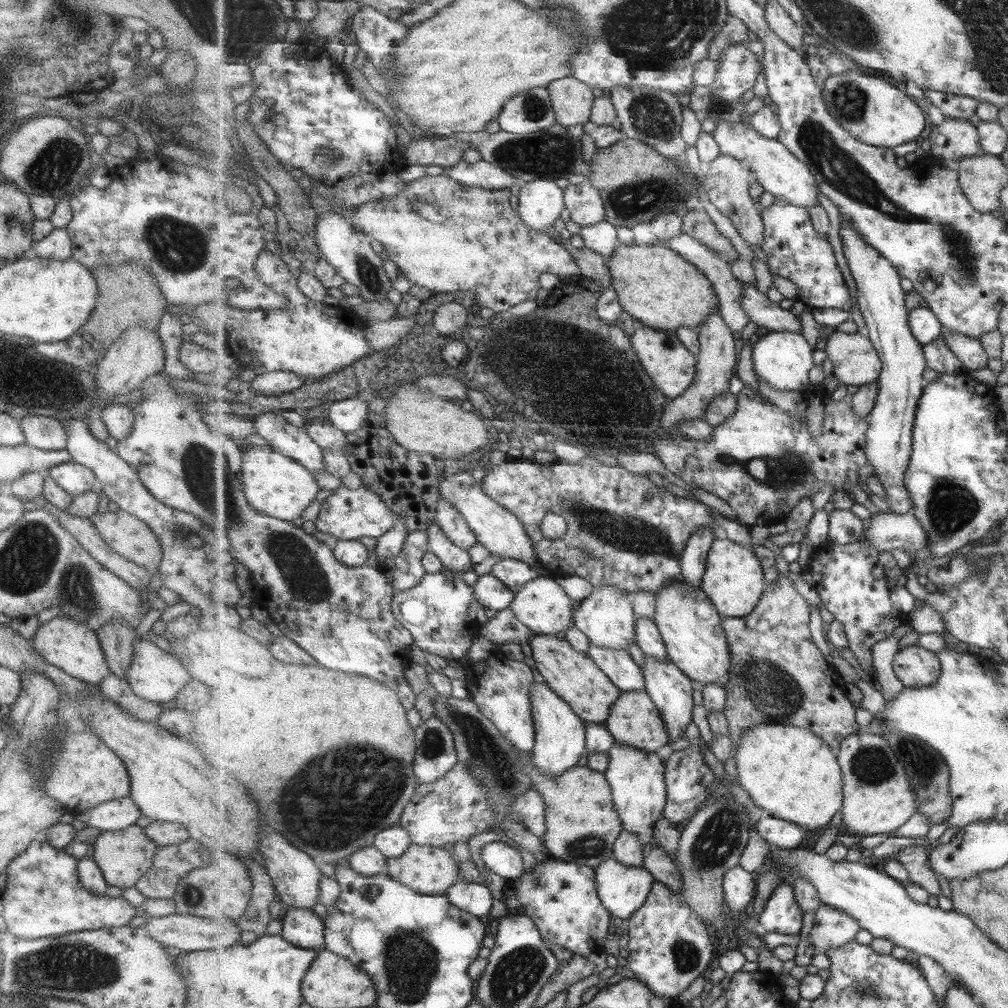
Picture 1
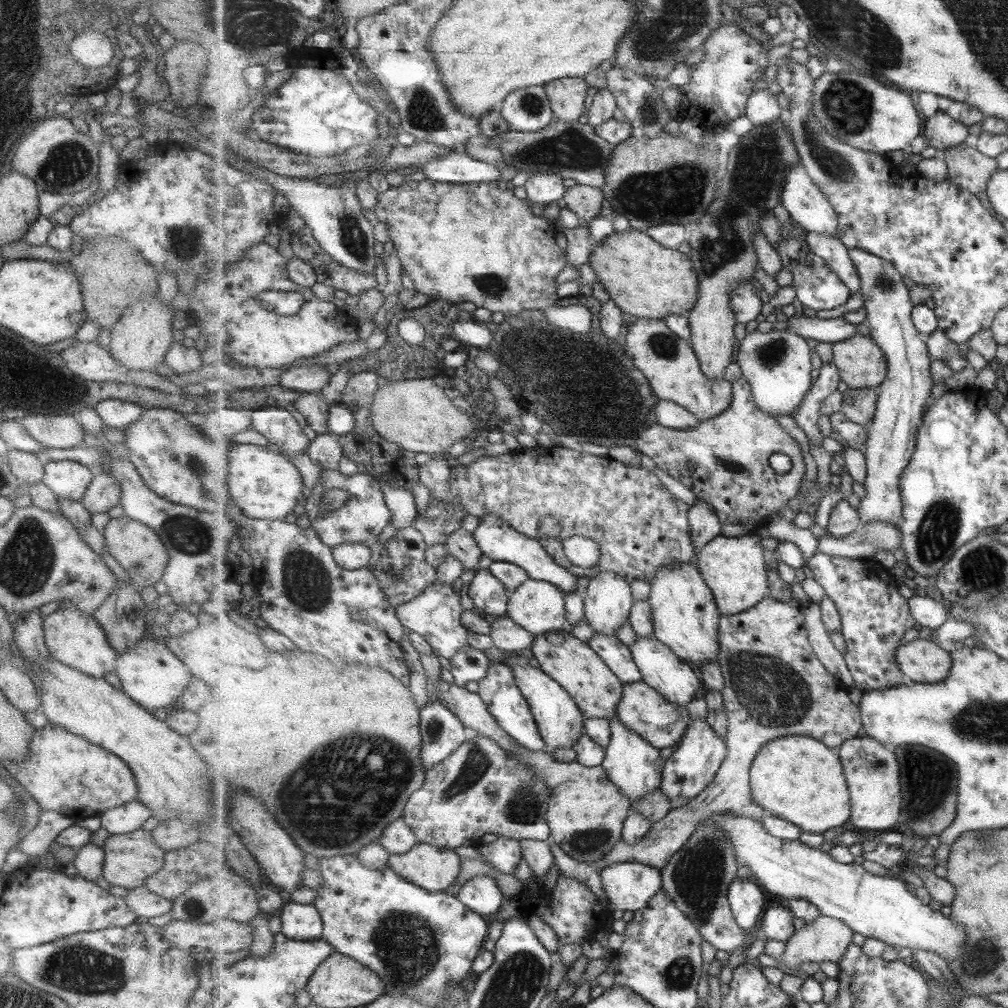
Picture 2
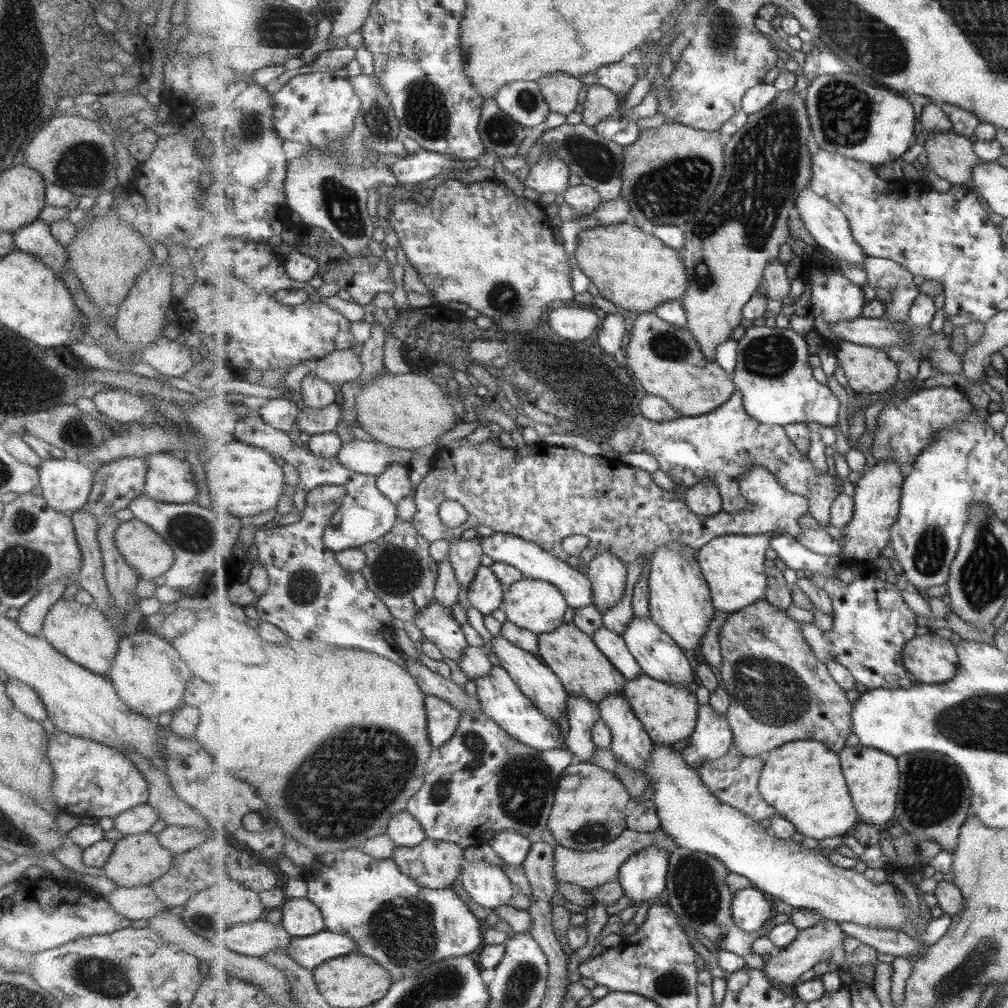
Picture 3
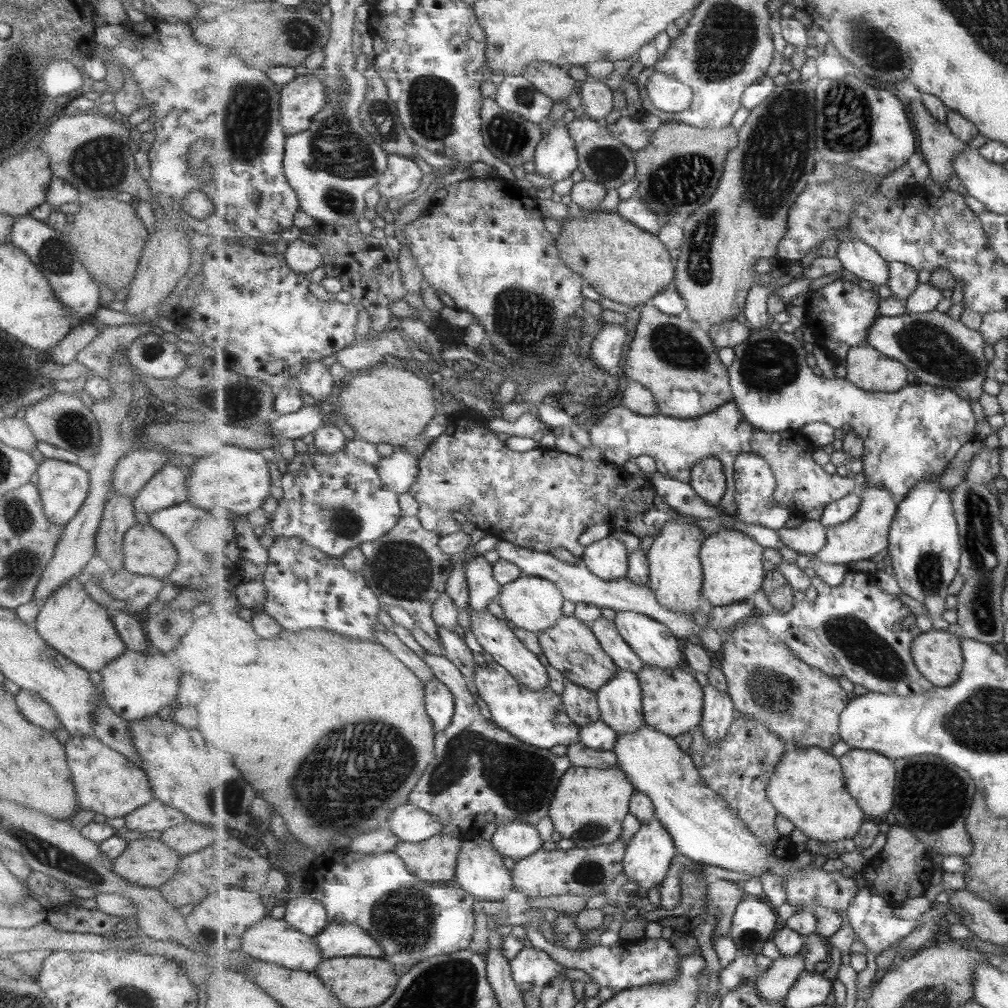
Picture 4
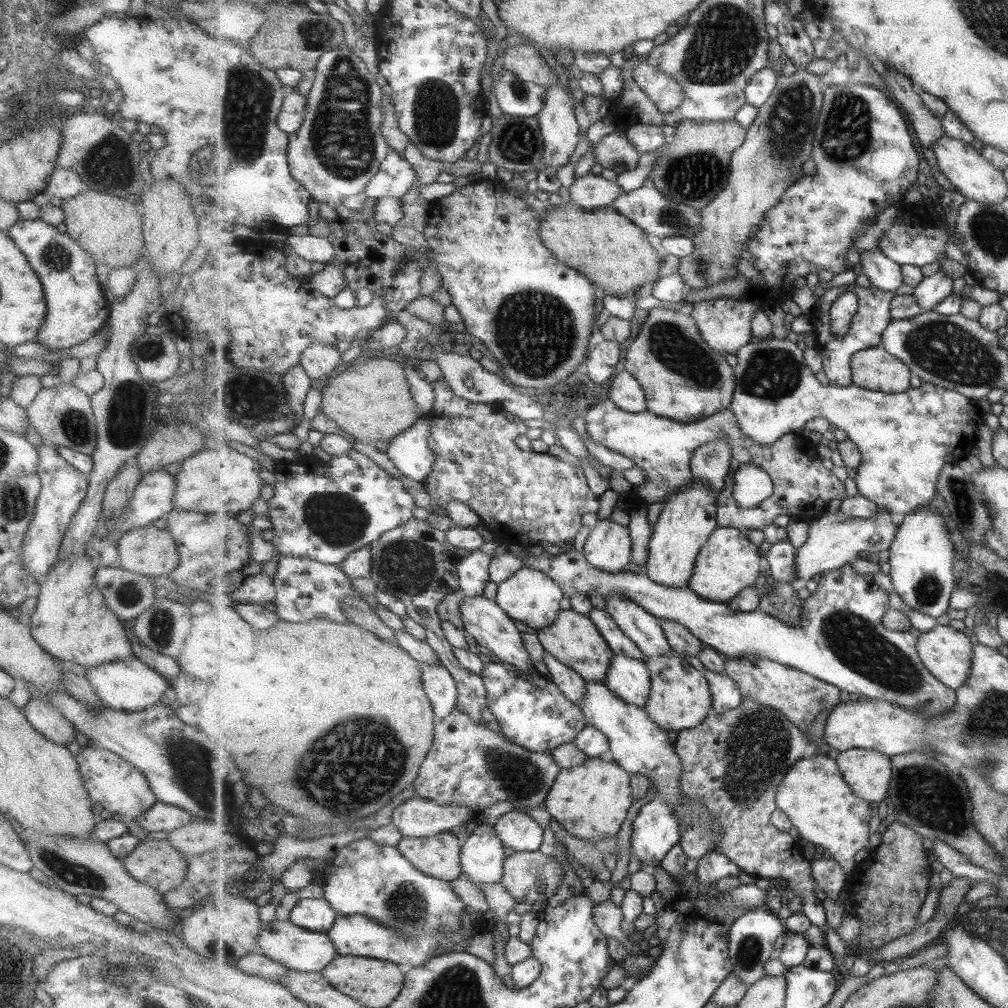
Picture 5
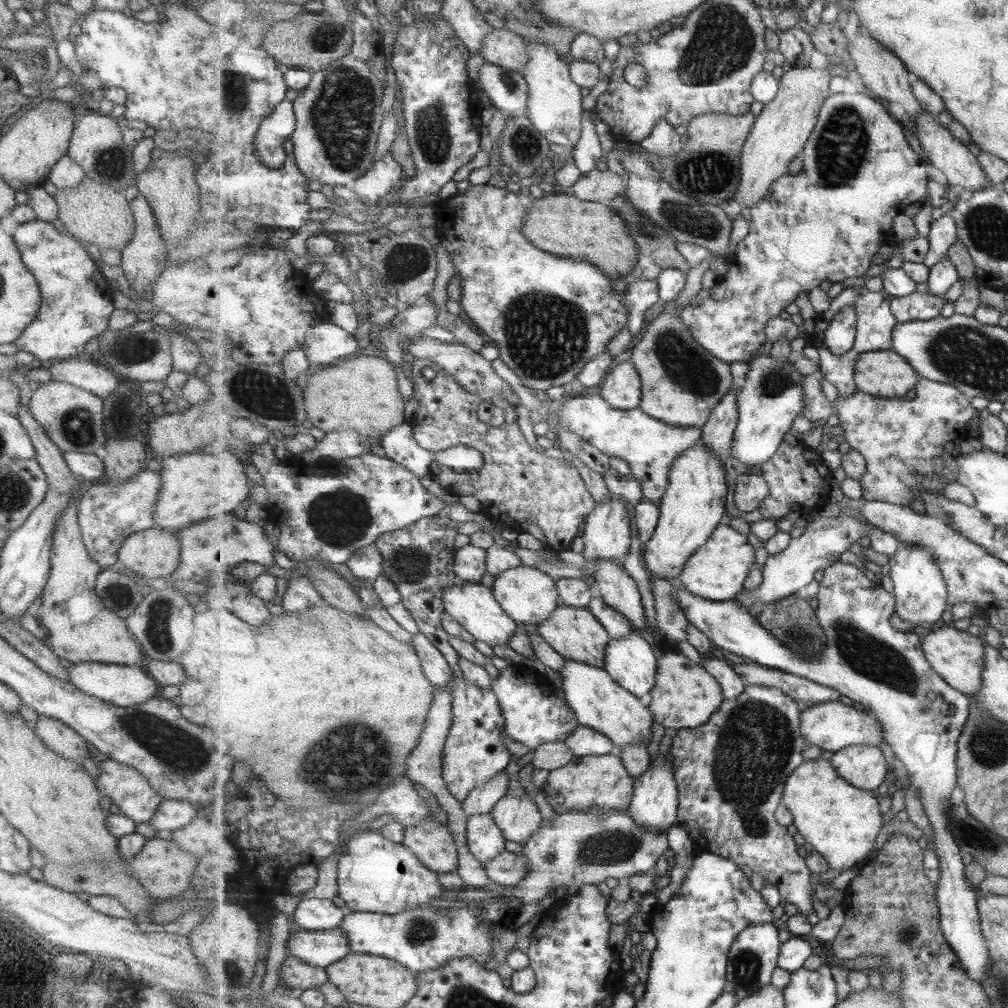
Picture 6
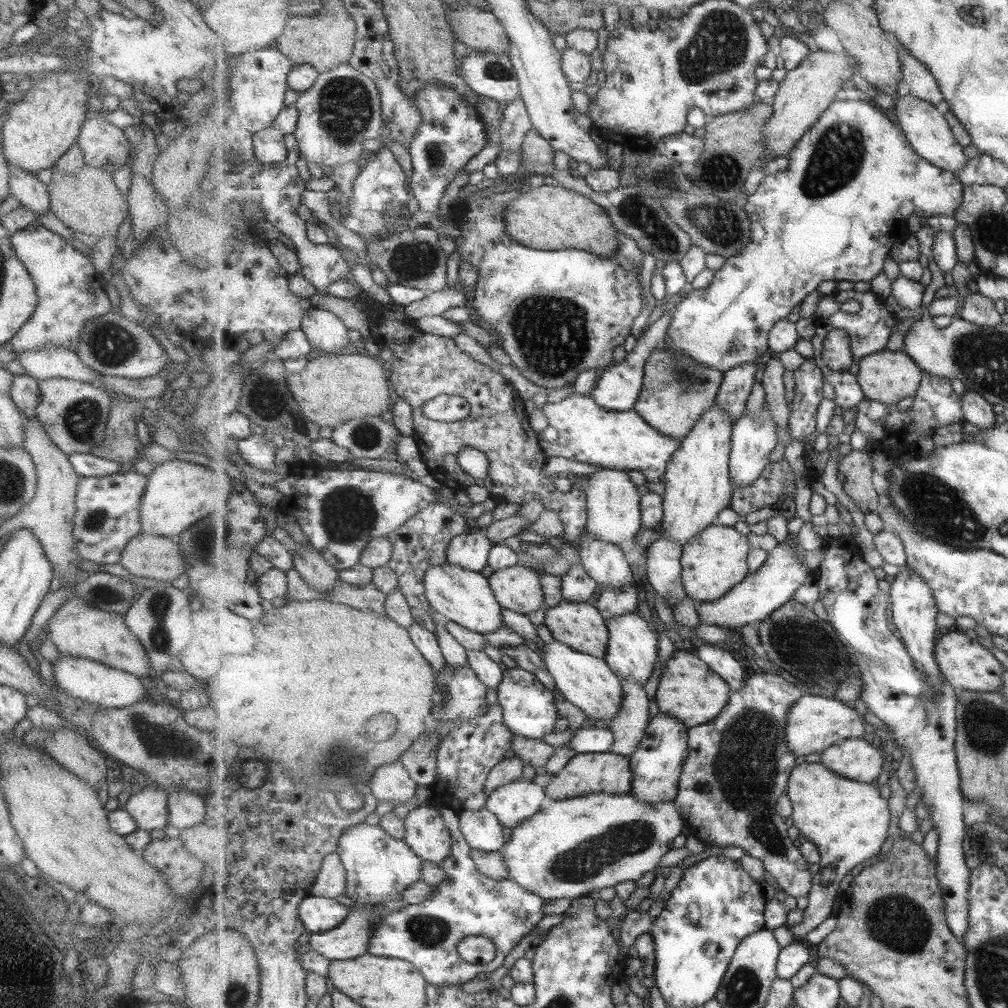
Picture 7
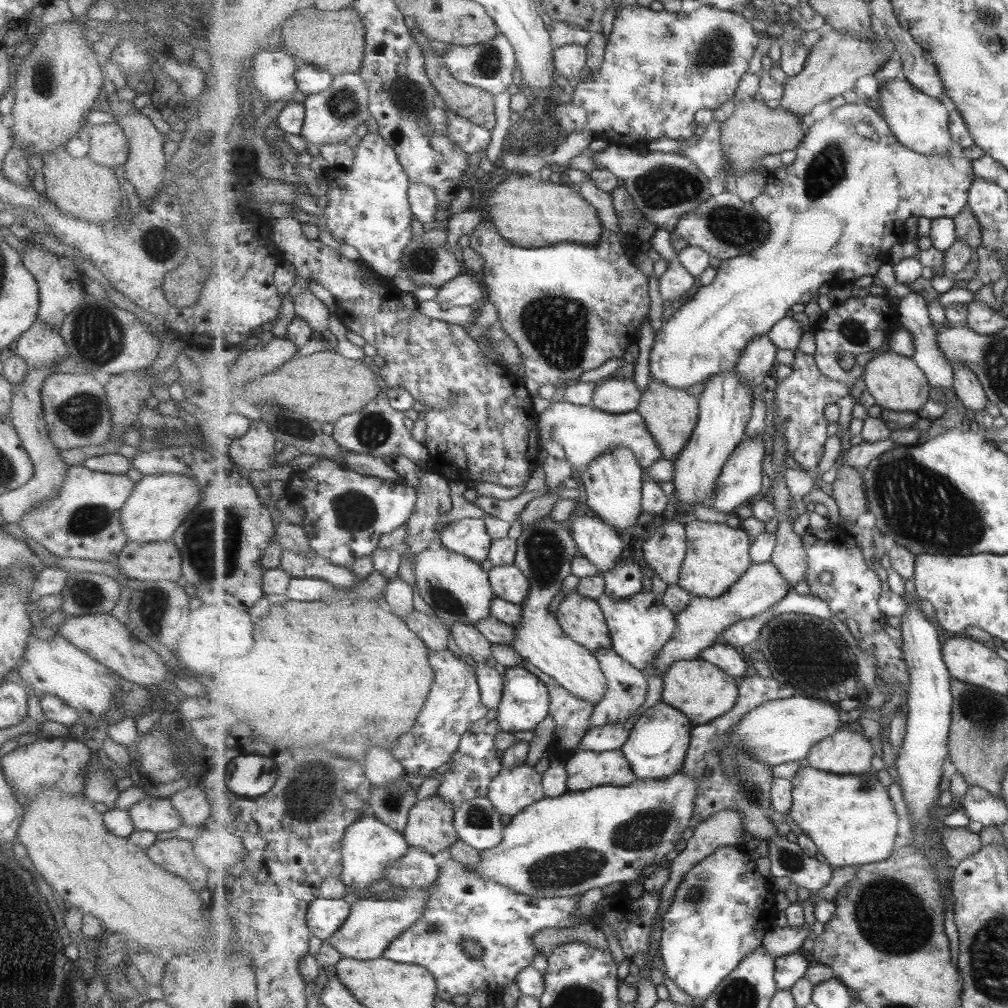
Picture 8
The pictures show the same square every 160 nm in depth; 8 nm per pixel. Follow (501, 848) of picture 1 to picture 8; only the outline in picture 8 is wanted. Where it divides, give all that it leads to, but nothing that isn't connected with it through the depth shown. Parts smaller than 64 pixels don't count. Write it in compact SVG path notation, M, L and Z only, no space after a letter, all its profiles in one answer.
M526 764L511 770L503 769L493 779L488 793L497 812L511 818L546 797L542 775Z

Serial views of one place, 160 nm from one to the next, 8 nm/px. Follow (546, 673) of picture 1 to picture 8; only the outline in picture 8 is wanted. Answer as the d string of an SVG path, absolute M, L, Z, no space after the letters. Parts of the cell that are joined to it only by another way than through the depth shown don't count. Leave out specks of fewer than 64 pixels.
M570 592L559 605L556 617L563 630L589 650L597 652L612 648L606 615L594 599Z

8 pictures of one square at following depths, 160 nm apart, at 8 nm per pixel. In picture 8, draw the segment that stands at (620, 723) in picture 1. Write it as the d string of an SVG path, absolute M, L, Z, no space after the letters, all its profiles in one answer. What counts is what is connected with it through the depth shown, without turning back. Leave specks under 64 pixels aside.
M703 658L675 661L664 674L662 700L686 714L694 727L722 717L738 704L740 679L727 674Z

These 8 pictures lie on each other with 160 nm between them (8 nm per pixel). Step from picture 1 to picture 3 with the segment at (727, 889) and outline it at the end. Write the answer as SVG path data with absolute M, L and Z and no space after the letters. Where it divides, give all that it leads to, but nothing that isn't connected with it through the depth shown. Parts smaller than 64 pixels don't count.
M756 887L736 892L732 911L738 927L749 933L765 926L775 914L772 899Z

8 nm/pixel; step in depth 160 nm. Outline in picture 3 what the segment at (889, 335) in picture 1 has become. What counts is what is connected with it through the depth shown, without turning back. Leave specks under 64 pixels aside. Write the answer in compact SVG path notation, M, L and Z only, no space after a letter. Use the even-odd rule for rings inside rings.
M866 256L864 269L867 271L868 285L876 292L875 298L884 304L885 315L883 318L891 323L903 323L903 325L910 323L909 314L921 293L920 286L917 286L913 280L914 274L894 260L870 256ZM893 458L877 462L860 476L855 485L855 514L850 525L843 529L844 538L840 539L844 544L843 558L869 564L880 556L881 548L891 543L892 530L902 509L902 487L906 477L901 464Z

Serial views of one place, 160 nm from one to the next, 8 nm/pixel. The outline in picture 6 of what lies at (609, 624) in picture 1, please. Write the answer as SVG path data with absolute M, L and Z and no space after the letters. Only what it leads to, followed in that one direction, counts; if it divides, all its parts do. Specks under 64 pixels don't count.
M611 494L608 503L599 503L595 510L586 518L584 528L584 558L589 563L601 562L604 558L619 559L630 554L633 542L633 531L629 522L627 508L621 503L623 497Z

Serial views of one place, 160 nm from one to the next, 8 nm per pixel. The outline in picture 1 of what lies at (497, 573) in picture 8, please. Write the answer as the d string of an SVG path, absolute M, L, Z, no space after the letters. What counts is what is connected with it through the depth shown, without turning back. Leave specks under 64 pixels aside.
M540 576L528 582L523 590L516 593L515 601L510 608L523 624L534 630L535 634L554 635L556 632L566 632L572 627L573 606L574 601L554 577Z

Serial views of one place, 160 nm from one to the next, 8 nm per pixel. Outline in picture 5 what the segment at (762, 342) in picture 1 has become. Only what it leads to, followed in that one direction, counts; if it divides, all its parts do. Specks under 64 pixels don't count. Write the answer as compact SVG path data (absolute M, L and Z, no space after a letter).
M774 337L755 339L743 346L736 356L738 366L734 372L737 388L730 409L734 410L743 432L761 446L769 446L786 434L799 432L814 418L828 418L830 423L844 430L861 450L863 461L855 476L859 492L879 506L887 507L896 517L911 514L935 498L942 470L951 463L957 464L974 447L979 422L983 422L983 413L974 400L958 391L930 383L923 382L919 388L897 394L856 385L835 386L828 383L825 386L817 380L816 372L807 366L805 351L797 348L791 340Z

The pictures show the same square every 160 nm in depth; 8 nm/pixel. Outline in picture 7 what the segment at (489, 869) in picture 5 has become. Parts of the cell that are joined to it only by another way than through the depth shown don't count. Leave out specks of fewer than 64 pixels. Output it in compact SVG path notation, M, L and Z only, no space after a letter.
M487 806L481 810L467 810L460 814L461 830L474 850L500 852L507 844L505 828Z

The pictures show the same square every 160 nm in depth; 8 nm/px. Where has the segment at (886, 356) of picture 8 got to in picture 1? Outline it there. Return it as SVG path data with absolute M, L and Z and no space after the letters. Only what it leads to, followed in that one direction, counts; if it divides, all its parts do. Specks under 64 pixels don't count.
M836 332L826 340L826 355L834 364L833 374L847 385L877 382L882 374L883 362L869 338L858 333Z

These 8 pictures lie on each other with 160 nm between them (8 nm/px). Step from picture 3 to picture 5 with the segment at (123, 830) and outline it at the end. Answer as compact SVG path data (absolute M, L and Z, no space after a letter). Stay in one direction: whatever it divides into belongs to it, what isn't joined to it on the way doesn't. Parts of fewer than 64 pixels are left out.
M158 801L149 810L145 810L145 813L139 814L136 818L137 824L147 834L157 831L167 834L171 830L185 826L190 820L193 820L191 814L173 807L169 803Z

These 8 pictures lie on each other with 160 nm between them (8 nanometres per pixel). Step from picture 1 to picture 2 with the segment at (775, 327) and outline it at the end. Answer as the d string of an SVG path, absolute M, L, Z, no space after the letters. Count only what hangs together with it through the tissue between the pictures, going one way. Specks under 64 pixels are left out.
M793 314L788 320L789 330L794 331L805 339L813 339L822 343L839 343L859 334L855 324L840 318L821 320L807 318L805 315Z

